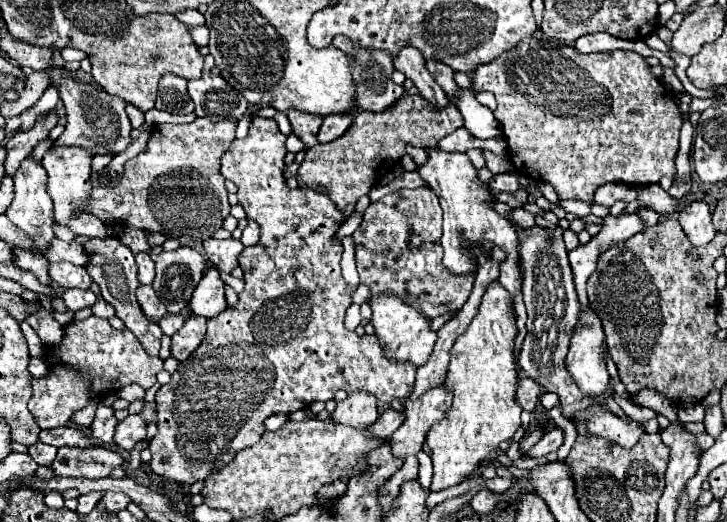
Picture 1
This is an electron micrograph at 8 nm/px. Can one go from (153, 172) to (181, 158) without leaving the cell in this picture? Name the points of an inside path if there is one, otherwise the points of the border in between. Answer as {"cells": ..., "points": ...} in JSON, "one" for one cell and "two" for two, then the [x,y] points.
{"cells":"one","points":[[167,163]]}

